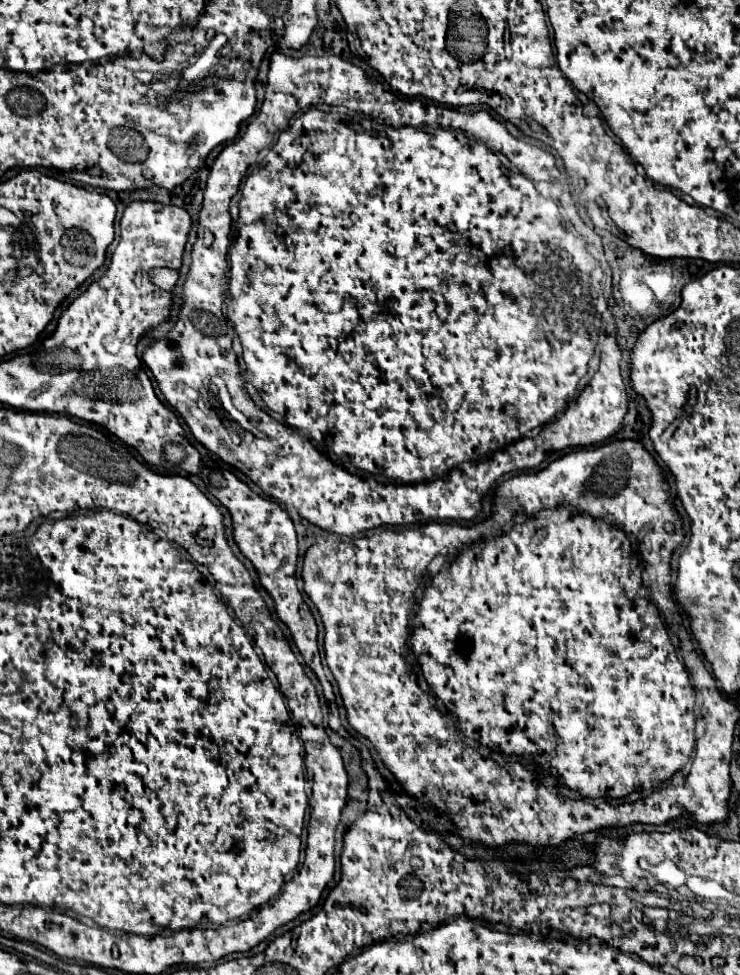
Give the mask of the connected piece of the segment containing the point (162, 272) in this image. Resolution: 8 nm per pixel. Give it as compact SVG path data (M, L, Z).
M154 269L152 271L152 281L160 289L170 291L176 285L176 281L178 281L178 271L174 271L174 269Z

